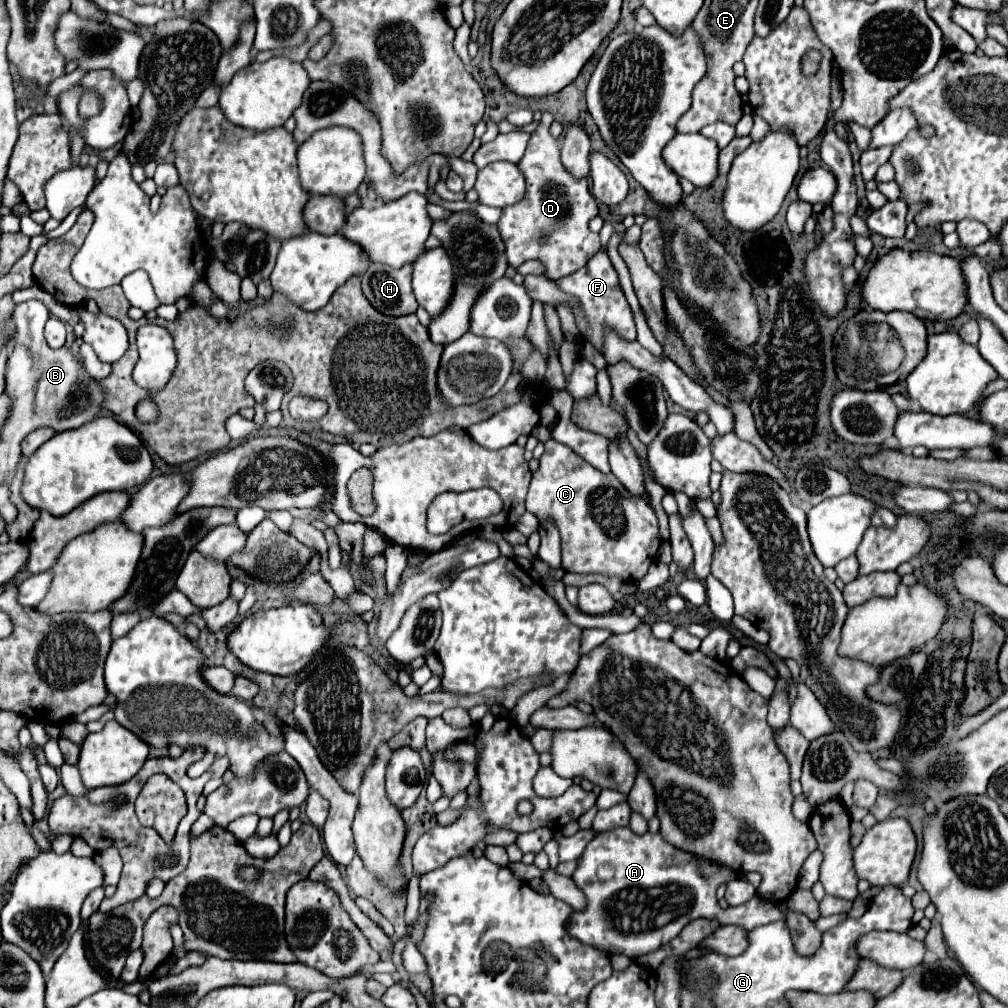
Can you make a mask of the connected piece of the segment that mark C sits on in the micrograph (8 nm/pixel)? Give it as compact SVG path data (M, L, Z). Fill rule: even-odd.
M548 440L544 446L546 452L540 458L540 470L534 472L526 496L526 510L532 512L540 522L548 520L558 528L562 538L562 568L576 574L618 576L624 582L638 582L644 578L650 564L656 560L662 542L658 534L658 518L650 504L636 500L636 496L632 496L616 476L598 472L568 446L556 440Z

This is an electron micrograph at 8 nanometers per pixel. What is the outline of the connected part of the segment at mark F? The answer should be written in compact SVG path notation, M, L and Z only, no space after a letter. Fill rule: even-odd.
M600 250L598 254L594 254L584 268L574 272L572 276L562 278L558 284L564 292L568 292L580 300L580 308L574 310L576 324L580 328L580 334L586 334L598 350L602 348L606 326L614 328L620 336L624 336L624 340L636 340L636 326L634 326L630 306L624 298L624 292L618 282L618 274L616 274L606 250Z

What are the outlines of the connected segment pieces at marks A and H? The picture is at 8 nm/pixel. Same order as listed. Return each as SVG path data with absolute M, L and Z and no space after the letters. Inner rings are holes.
M628 826L626 828L614 828L610 832L600 832L592 844L584 850L584 854L578 858L576 872L572 874L574 882L582 888L582 892L588 898L588 906L584 912L574 912L566 924L570 936L586 942L594 940L592 944L598 948L604 948L608 954L624 954L624 956L642 956L646 952L658 950L662 944L670 942L674 936L680 934L680 930L696 920L696 918L708 918L718 920L722 926L736 924L740 928L756 928L762 924L768 924L772 920L784 920L784 914L772 904L755 895L747 903L722 909L716 902L716 890L720 884L726 884L730 880L738 878L738 872L732 872L728 866L720 866L718 862L698 858L690 852L684 852L668 842L660 834L634 834Z
M372 264L362 274L362 292L386 316L414 314L418 302L410 288L412 266L390 268L386 264Z

